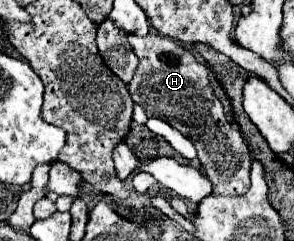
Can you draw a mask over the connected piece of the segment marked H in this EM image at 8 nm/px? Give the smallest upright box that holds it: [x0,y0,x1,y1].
[128,33,252,195]

